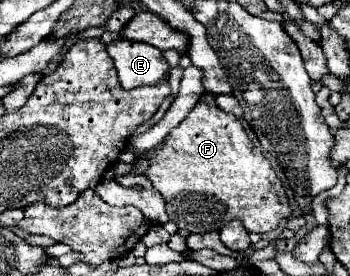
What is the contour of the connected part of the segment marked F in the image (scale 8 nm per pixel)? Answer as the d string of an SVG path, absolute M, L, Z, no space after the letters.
M204 94L196 108L180 122L180 126L176 126L160 146L144 152L142 156L146 154L152 162L146 172L148 180L166 200L166 212L170 220L188 232L204 234L220 230L226 222L240 218L248 232L264 234L274 230L282 220L288 220L292 216L286 188L276 176L272 164L268 162L268 158L264 158L262 152L258 152L250 144L250 138L242 128L240 120L234 114L228 114L216 106L212 94Z

